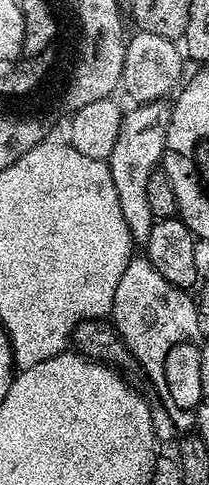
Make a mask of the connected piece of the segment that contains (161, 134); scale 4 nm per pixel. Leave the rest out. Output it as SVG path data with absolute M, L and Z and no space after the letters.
M145 101L136 104L135 109L127 109L123 114L121 131L117 131L117 143L106 163L113 175L113 187L117 187L117 200L121 203L121 215L129 223L132 242L145 243L149 231L156 223L156 217L149 211L149 179L156 176L163 159L163 147L167 138L167 128L171 122L172 102Z

